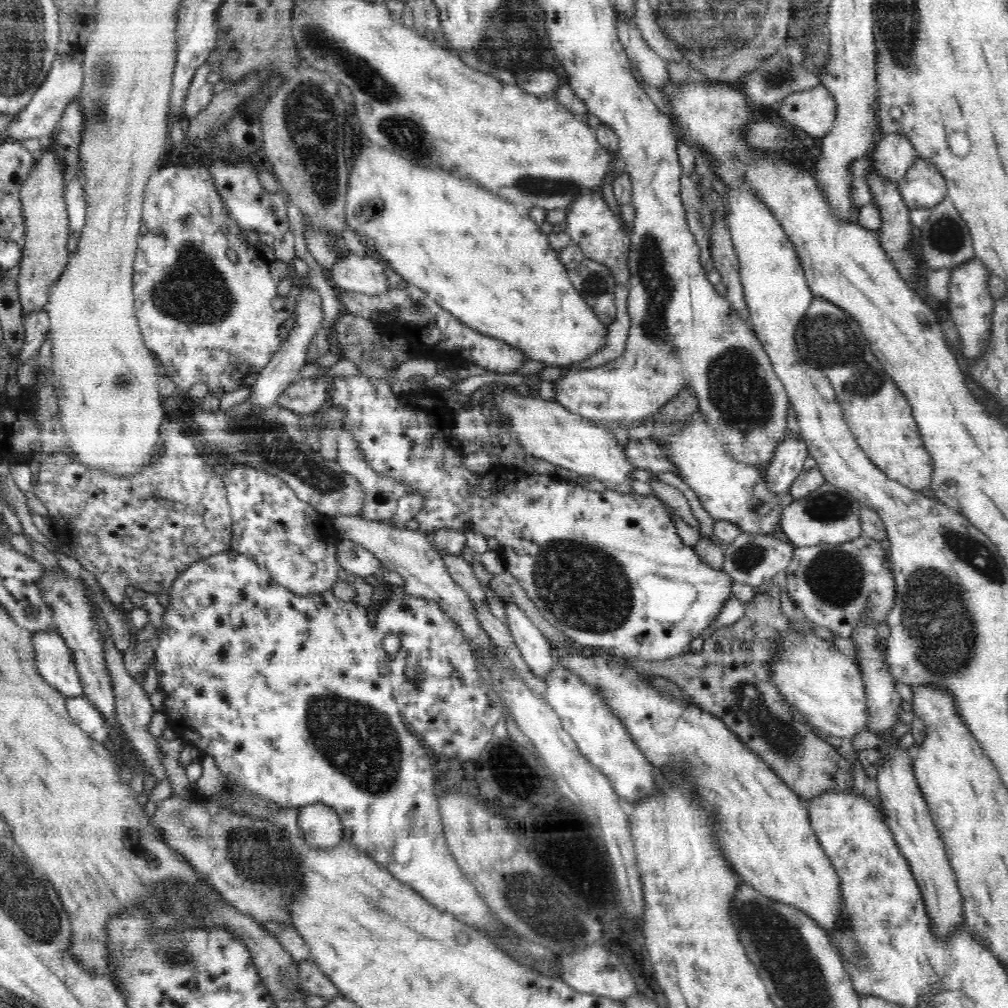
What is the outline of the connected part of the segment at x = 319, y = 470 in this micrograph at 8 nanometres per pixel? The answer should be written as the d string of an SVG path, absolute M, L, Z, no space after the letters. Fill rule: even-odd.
M243 402L232 406L225 412L218 410L216 412L197 413L193 415L193 420L196 425L200 426L200 430L224 430L228 434L246 434L244 448L238 448L236 454L232 454L230 458L236 458L240 465L248 468L280 476L280 479L292 488L292 491L298 495L300 500L310 503L318 512L329 515L331 518L334 516L362 515L362 506L364 506L364 500L366 500L362 485L356 478L344 472L337 461L325 460L314 449L310 448L310 445L306 442L308 437L300 430L300 418L292 410L278 405L260 408Z

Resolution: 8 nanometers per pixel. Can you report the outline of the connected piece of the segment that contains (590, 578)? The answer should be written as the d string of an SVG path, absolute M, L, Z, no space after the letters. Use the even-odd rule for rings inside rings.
M362 374L358 375L351 375L349 377L343 377L343 376L338 376L334 378L334 389L332 390L332 404L328 406L333 406L333 408L343 408L345 410L345 418L337 423L337 427L342 429L342 430L347 430L347 432L351 432L355 438L357 438L357 444L358 447L360 447L360 451L364 453L364 457L367 459L367 462L376 470L381 476L388 476L389 478L396 479L396 481L402 481L406 487L408 487L408 495L412 493L422 493L424 495L424 508L416 514L415 518L412 518L412 520L409 520L408 522L405 523L405 527L408 530L416 530L420 533L424 533L425 535L427 534L434 534L436 530L442 530L442 528L446 528L447 530L456 530L457 532L464 533L466 531L473 531L476 533L482 533L486 539L490 537L495 537L496 540L498 541L499 548L498 550L500 553L503 555L503 557L508 560L508 564L510 565L509 572L513 575L514 578L519 582L519 584L524 588L524 590L527 593L527 596L534 602L536 607L538 608L540 614L548 620L554 628L557 628L560 630L560 632L564 632L566 636L569 636L573 642L575 642L575 645L577 647L593 647L593 648L600 648L603 652L605 653L610 653L613 656L620 656L621 658L624 659L629 659L629 658L637 658L637 659L642 659L645 661L661 661L664 659L670 659L673 656L680 656L683 654L686 654L690 651L690 643L693 641L695 638L698 638L700 636L705 636L704 630L705 628L708 628L714 622L714 618L719 615L719 612L724 608L724 603L728 602L730 598L733 596L732 594L732 577L724 571L724 569L716 569L714 567L708 566L708 564L704 564L702 562L702 559L698 557L696 554L696 551L694 552L695 547L690 547L690 546L684 546L684 542L681 540L680 536L678 536L678 532L676 532L676 526L674 525L674 520L672 519L672 516L670 515L670 512L668 511L668 508L666 508L666 504L663 503L658 497L656 497L655 494L650 495L650 496L643 496L642 494L637 494L635 491L630 491L626 494L614 491L610 488L597 492L597 491L590 491L589 489L586 489L586 487L582 487L578 485L574 481L569 481L569 480L563 480L561 479L561 482L550 482L550 478L552 478L550 475L549 476L540 476L540 486L532 486L532 484L535 483L535 480L538 478L538 474L532 474L530 476L529 474L524 473L522 470L514 469L511 470L511 472L506 472L506 474L502 475L501 478L497 478L497 476L490 475L488 473L484 474L474 474L474 472L469 472L466 467L464 466L464 447L468 447L467 444L462 444L462 442L458 439L458 436L454 434L454 414L449 408L449 403L444 401L440 397L435 397L435 401L433 404L433 407L430 408L430 406L426 406L427 404L420 404L420 398L416 396L414 398L414 402L409 402L407 398L397 396L393 391L392 387L390 387L390 383L387 382L384 378L379 379L379 378L374 378L374 377L366 377L362 376Z

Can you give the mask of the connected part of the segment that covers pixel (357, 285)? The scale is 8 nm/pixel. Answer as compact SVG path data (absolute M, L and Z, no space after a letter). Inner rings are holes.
M346 252L332 261L327 271L332 284L339 290L360 294L384 294L388 292L388 279L384 267L377 259L360 257Z

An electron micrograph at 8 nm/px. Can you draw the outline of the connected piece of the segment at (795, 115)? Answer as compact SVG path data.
M820 83L805 91L788 95L771 113L791 128L800 128L812 138L822 138L831 131L836 118L836 101Z

